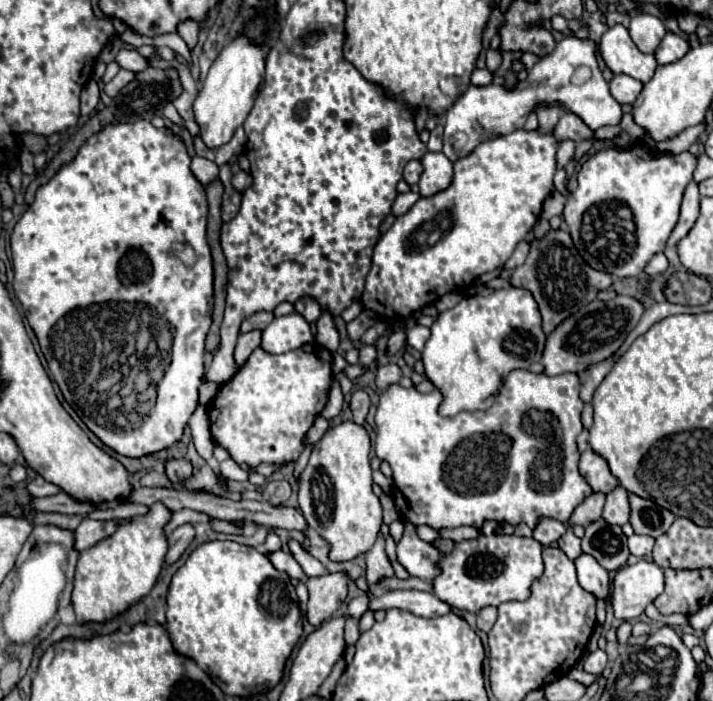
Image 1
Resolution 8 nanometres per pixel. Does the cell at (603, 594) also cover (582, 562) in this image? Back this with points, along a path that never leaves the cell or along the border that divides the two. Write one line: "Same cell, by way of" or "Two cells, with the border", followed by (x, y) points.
Same cell, by way of (587, 583)

